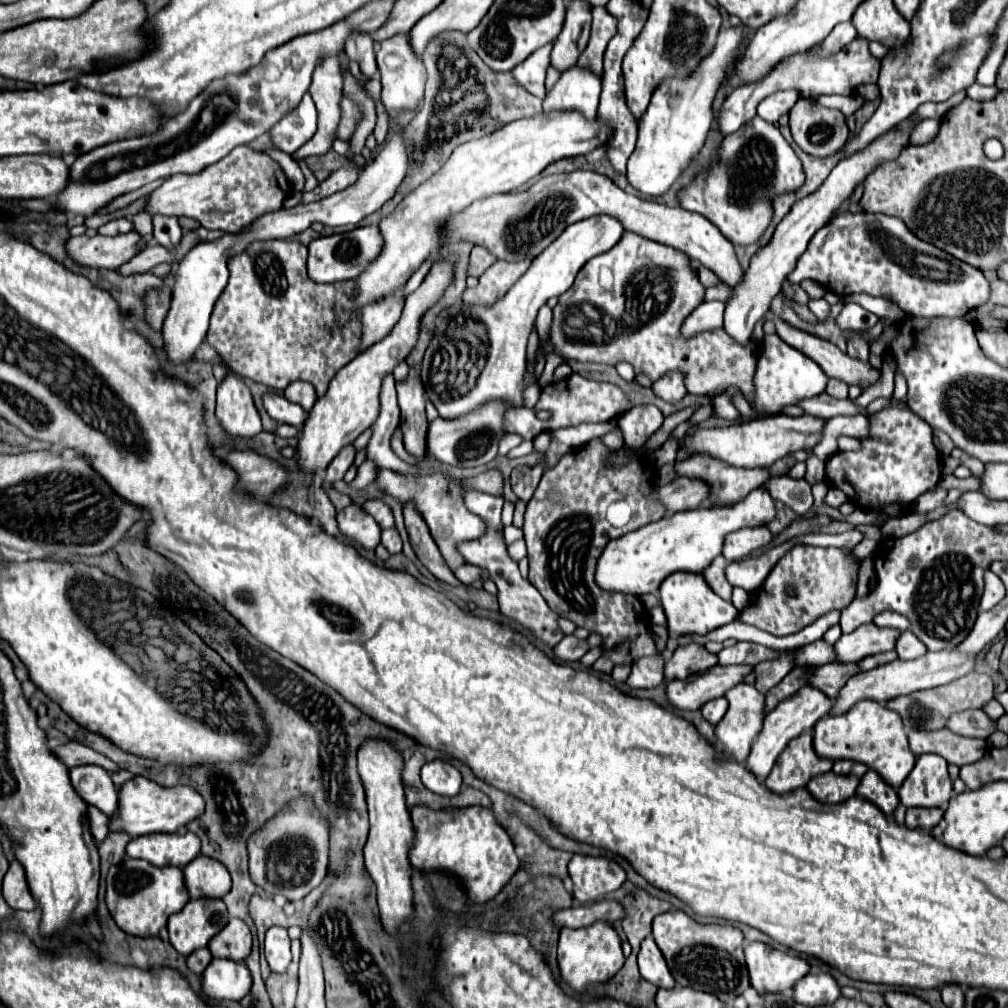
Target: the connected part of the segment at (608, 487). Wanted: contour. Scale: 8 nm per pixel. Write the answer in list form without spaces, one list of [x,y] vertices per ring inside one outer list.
[[[598,439],[568,451],[556,467],[544,471],[542,481],[526,507],[524,515],[524,539],[528,545],[528,561],[530,561],[530,583],[544,595],[546,603],[560,617],[570,619],[578,627],[588,629],[590,633],[602,635],[602,655],[612,659],[616,665],[632,665],[640,657],[660,655],[662,651],[656,647],[650,633],[650,615],[638,597],[634,595],[608,595],[594,581],[594,567],[604,549],[604,545],[624,533],[630,533],[642,525],[658,521],[664,517],[664,507],[650,499],[652,489],[652,469],[648,463],[630,463],[622,469],[604,467],[604,459],[610,455],[606,447],[598,443]]]

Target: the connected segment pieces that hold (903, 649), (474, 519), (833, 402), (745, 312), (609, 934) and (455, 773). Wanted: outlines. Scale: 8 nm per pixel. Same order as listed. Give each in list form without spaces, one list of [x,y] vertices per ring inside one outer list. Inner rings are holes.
[[[904,631],[900,637],[898,637],[898,643],[896,643],[896,653],[898,653],[898,659],[902,661],[908,661],[908,659],[918,659],[922,655],[926,655],[926,645],[910,631]]]
[[[378,469],[376,471],[376,485],[378,485],[380,493],[386,493],[386,495],[398,499],[402,505],[408,503],[408,501],[414,503],[414,507],[418,509],[418,513],[424,517],[434,543],[438,545],[442,557],[446,559],[446,563],[448,563],[448,567],[452,571],[456,567],[464,565],[464,559],[456,551],[456,545],[460,541],[478,539],[478,537],[482,537],[486,533],[486,523],[478,515],[470,513],[464,507],[462,487],[456,485],[456,483],[452,483],[452,481],[448,481],[448,479],[444,479],[438,473],[424,475],[424,477],[414,477],[414,475],[400,475],[400,473],[394,473],[390,469]]]
[[[826,393],[818,395],[818,397],[810,397],[810,399],[800,399],[798,407],[804,409],[804,413],[814,415],[814,417],[822,417],[822,419],[832,419],[836,415],[866,415],[866,409],[858,409],[850,399],[834,399]]]
[[[896,129],[886,131],[882,137],[874,139],[866,149],[858,151],[856,155],[852,155],[848,159],[842,159],[832,169],[832,173],[828,175],[828,179],[822,183],[822,187],[818,191],[814,191],[812,195],[800,199],[790,209],[790,213],[778,223],[770,243],[760,247],[758,253],[752,257],[750,267],[744,273],[742,281],[732,287],[732,295],[726,301],[726,309],[724,309],[724,331],[732,339],[736,339],[740,345],[746,345],[750,341],[756,323],[766,315],[766,311],[770,311],[772,299],[782,291],[782,283],[794,271],[794,267],[796,267],[800,255],[806,251],[808,241],[812,239],[812,235],[832,219],[832,215],[840,207],[840,203],[846,197],[852,195],[854,187],[860,181],[864,181],[866,175],[878,167],[878,163],[894,159],[902,151],[902,147],[906,147],[908,143],[910,143],[908,135],[904,135],[904,133],[896,131]]]
[[[594,923],[584,929],[562,929],[558,941],[558,967],[560,977],[576,991],[584,993],[588,987],[610,981],[624,965],[620,939],[610,923]]]
[[[434,759],[422,767],[422,783],[438,795],[456,795],[462,785],[460,771],[448,761]]]

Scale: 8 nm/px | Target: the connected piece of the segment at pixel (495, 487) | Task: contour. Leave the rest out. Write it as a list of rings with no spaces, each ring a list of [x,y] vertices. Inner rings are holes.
[[[486,471],[480,473],[478,477],[464,481],[466,487],[470,489],[478,489],[484,493],[492,493],[492,495],[502,495],[502,475],[498,471]]]

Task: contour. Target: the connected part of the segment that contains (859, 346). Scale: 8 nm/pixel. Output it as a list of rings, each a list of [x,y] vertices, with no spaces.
[[[854,337],[854,341],[848,343],[848,355],[850,355],[852,359],[860,359],[860,361],[868,363],[870,351],[868,351],[868,345],[866,345],[860,337]]]

